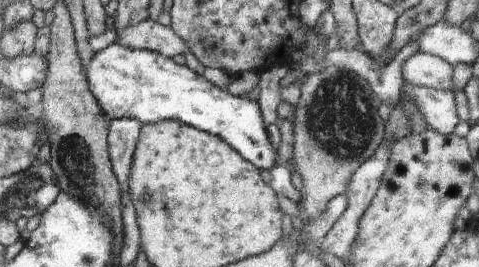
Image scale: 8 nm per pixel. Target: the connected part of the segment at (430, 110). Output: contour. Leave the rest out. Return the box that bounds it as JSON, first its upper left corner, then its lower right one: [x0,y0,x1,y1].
[402,84,460,135]

